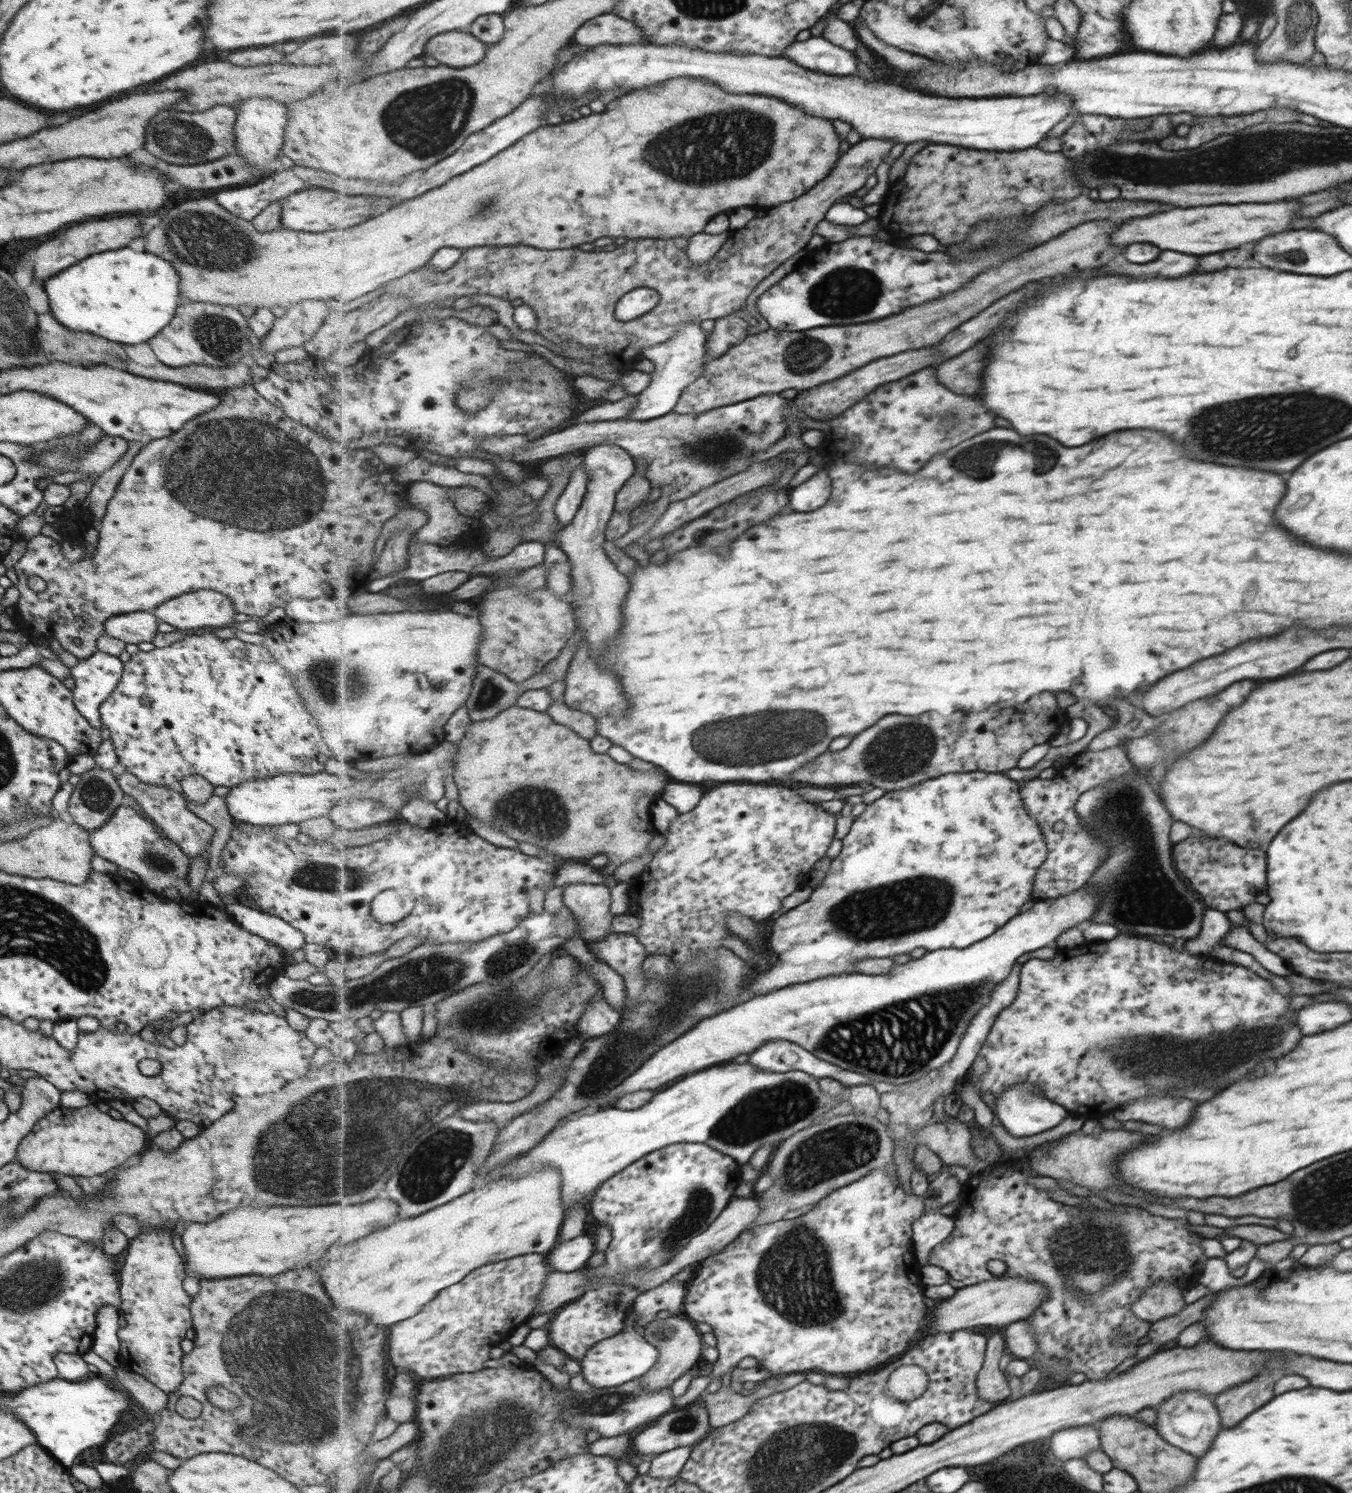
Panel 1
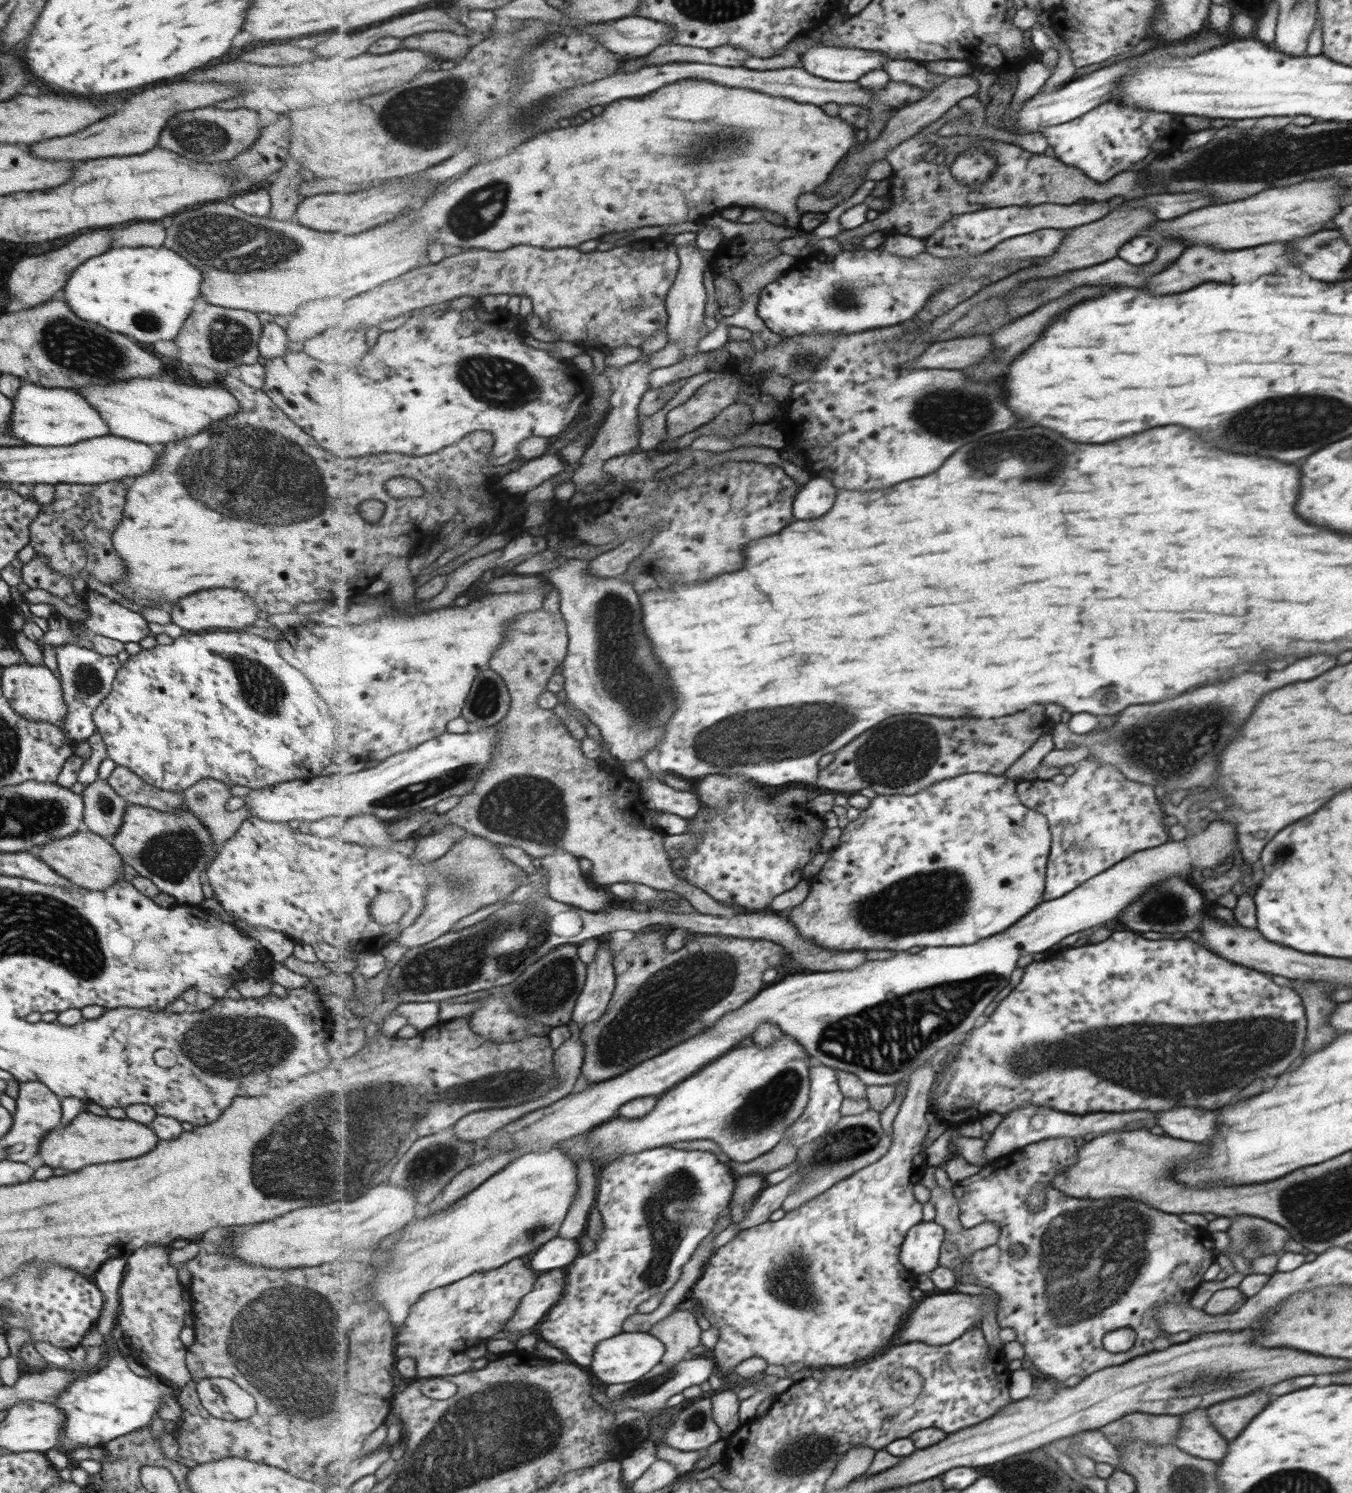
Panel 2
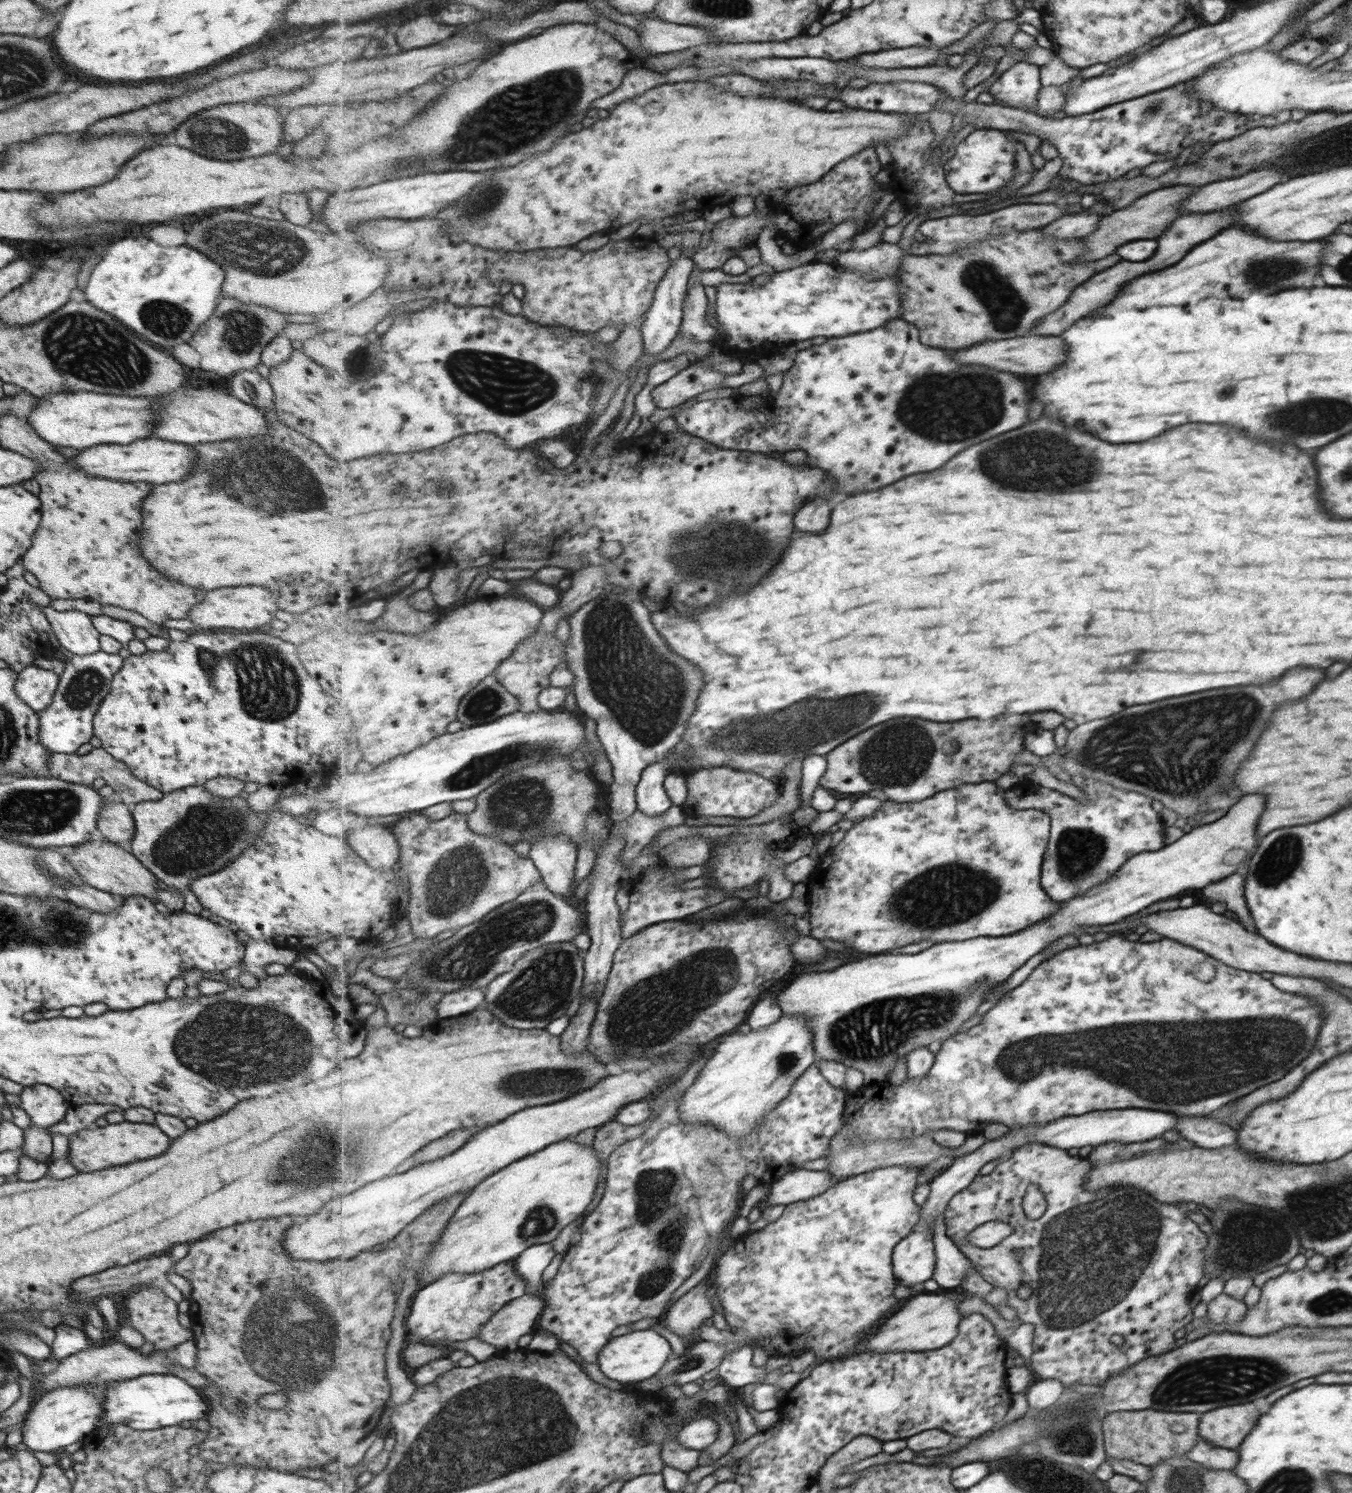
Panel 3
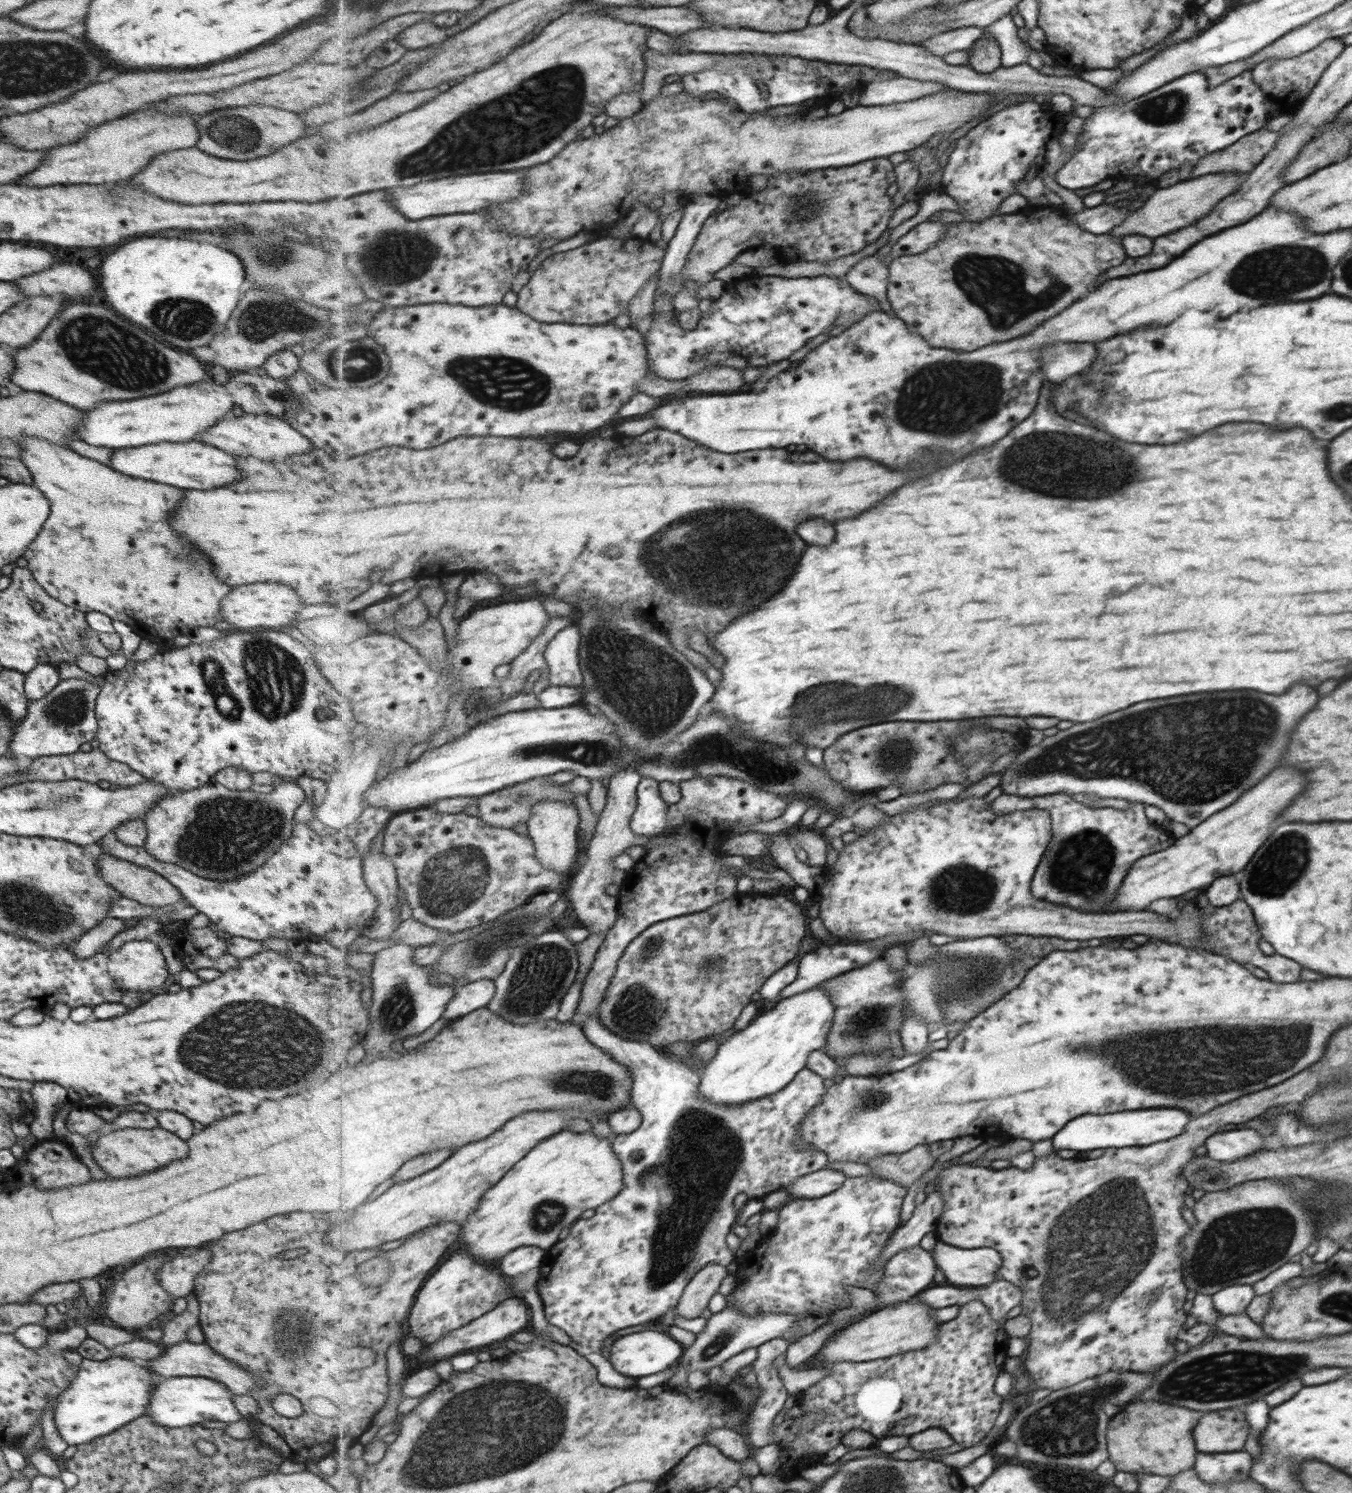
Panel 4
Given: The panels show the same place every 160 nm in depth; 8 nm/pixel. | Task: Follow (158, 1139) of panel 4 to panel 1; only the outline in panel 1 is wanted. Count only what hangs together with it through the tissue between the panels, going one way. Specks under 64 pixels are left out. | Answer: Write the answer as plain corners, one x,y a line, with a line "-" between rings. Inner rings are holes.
60,1104
38,1121
22,1139
17,1148
16,1160
31,1171
89,1178
96,1174
108,1174
124,1164
130,1156
138,1155
146,1144
146,1137
139,1126
124,1119
115,1120
96,1105
72,1109

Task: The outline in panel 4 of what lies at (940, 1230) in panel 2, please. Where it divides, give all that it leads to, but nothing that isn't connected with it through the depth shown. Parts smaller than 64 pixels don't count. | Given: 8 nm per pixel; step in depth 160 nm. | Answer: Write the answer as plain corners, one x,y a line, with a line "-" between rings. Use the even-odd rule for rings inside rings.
920,1246
894,1256
886,1266
886,1284
882,1284
882,1292
878,1292
880,1304
874,1310
912,1300
930,1289
935,1283
938,1267
933,1251

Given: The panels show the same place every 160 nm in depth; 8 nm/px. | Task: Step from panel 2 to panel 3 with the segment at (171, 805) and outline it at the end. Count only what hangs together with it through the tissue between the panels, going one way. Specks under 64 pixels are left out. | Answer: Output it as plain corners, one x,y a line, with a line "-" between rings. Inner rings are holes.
102,747
93,748
87,754
64,754
54,753
47,762
48,770
52,778
66,781
67,783
78,783
83,785
92,784
96,778
103,778
108,786
113,788
114,797
129,807
140,802
160,800
163,792
146,784
119,760
116,760
111,754
108,754

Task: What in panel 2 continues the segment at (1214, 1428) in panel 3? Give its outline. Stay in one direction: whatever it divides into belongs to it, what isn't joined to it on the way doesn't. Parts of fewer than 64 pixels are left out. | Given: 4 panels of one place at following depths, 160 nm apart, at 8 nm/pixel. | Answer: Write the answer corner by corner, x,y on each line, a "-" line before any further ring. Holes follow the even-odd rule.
1254,1392
1244,1398
1213,1404
1214,1408
1210,1408
1208,1415
1214,1416
1210,1419
1218,1431
1222,1432
1222,1436
1226,1436
1226,1440
1234,1440
1246,1428
1246,1424
1264,1410
1268,1402
1270,1400
1266,1392

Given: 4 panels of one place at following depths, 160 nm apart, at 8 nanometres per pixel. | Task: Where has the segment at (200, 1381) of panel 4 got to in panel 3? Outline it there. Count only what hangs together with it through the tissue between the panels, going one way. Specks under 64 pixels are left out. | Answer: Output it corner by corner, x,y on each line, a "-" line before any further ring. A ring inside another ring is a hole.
145,1374
129,1380
114,1380
106,1383
106,1399
103,1402
105,1414
97,1428
111,1424
125,1424
139,1431
149,1431
162,1427
173,1427
188,1420
207,1418
209,1402
202,1398
200,1390
190,1387
179,1376
168,1374

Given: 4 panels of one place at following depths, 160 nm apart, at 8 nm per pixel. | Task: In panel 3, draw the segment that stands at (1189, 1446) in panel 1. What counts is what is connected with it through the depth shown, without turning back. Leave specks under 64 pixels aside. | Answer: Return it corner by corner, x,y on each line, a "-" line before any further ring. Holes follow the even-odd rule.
1199,1437
1197,1443
1187,1452
1186,1457
1208,1469
1234,1470
1238,1464
1238,1450
1220,1448

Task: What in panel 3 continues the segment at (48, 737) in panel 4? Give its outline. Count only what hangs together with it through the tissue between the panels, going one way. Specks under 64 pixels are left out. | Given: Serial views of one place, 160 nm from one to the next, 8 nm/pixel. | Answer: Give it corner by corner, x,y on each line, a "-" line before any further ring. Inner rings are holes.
101,650
94,654
84,656
74,655
71,660
63,662
65,669
59,675
59,685
54,693
53,699
44,710
38,711
39,716
39,731
38,736
41,745
50,752
72,754
75,753
82,744
89,742
90,738
94,736
93,733
93,718
100,706
104,697
110,692
111,682
115,674
122,668
122,656
116,654
108,654

